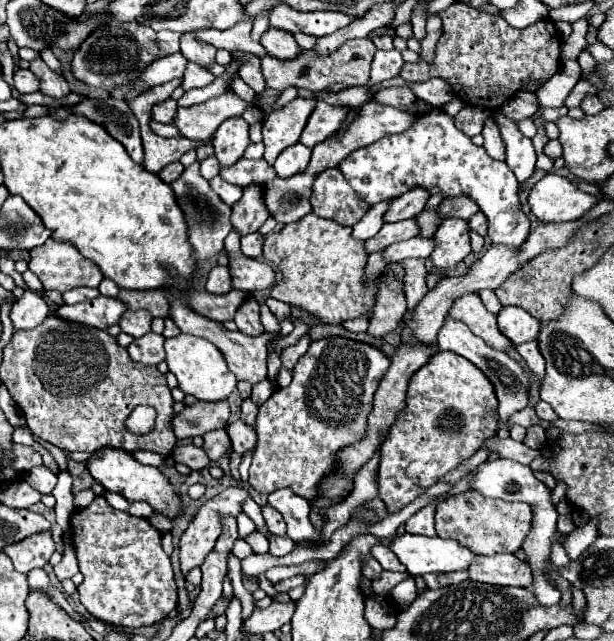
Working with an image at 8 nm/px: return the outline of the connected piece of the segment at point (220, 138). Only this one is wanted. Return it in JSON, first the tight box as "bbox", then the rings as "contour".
{"bbox":[213,118,249,166],"contour":[[[227,118],[215,132],[213,138],[215,156],[221,162],[221,166],[231,166],[235,160],[239,160],[249,146],[249,124],[241,118]]]}

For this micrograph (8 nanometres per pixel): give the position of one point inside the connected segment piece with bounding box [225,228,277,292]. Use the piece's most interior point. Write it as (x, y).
(250, 275)

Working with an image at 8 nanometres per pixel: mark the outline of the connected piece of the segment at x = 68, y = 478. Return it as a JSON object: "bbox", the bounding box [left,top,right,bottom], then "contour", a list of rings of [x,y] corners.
{"bbox":[52,472,74,531],"contour":[[[59,472],[59,482],[57,482],[52,495],[56,499],[54,507],[56,523],[63,531],[69,528],[69,520],[74,511],[72,493],[72,476],[69,472]]]}

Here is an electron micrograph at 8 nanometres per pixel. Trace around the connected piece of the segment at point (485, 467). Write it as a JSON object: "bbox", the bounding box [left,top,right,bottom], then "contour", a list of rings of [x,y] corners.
{"bbox":[471,458,561,606],"contour":[[[499,458],[495,462],[485,462],[477,466],[477,478],[471,484],[471,490],[481,492],[485,498],[505,498],[507,502],[527,502],[533,510],[533,522],[531,522],[531,530],[529,536],[523,542],[523,552],[527,556],[527,562],[533,570],[533,584],[531,584],[531,594],[535,596],[539,606],[553,606],[561,600],[561,594],[557,588],[553,588],[547,580],[547,566],[549,566],[549,558],[551,558],[551,546],[553,546],[553,536],[557,532],[555,524],[557,524],[557,510],[555,504],[551,500],[551,490],[533,476],[533,470],[529,466],[523,466],[515,460],[505,460]]]}

